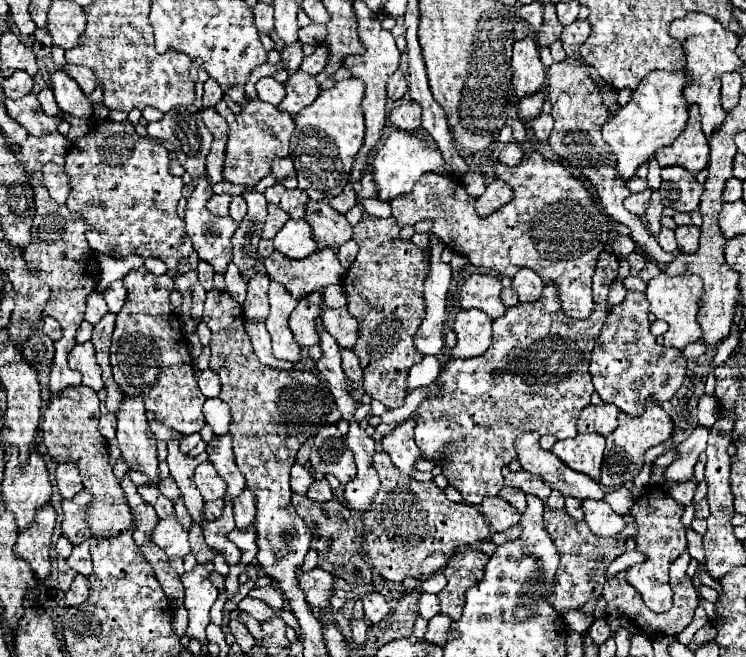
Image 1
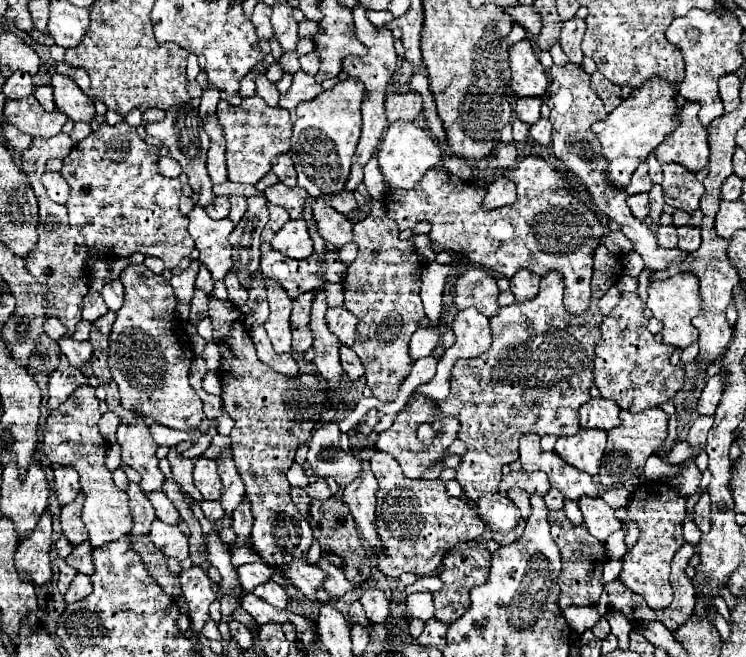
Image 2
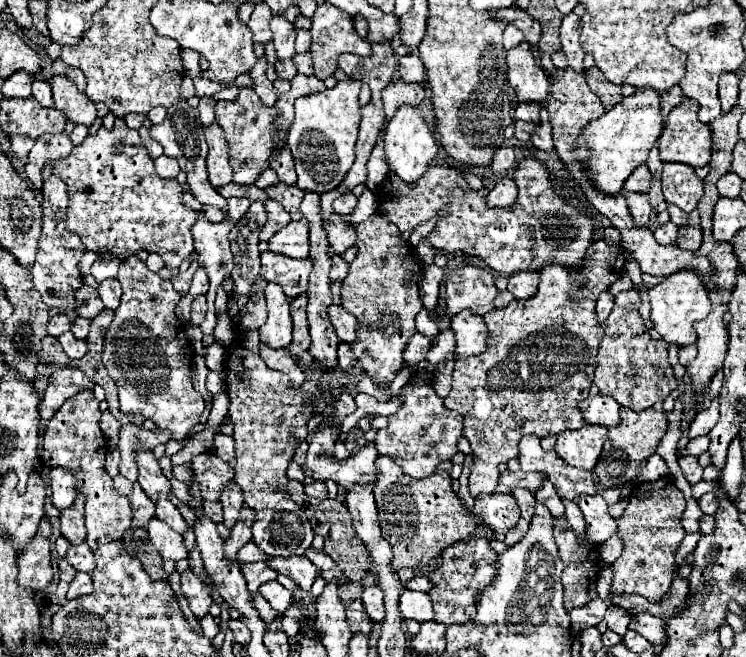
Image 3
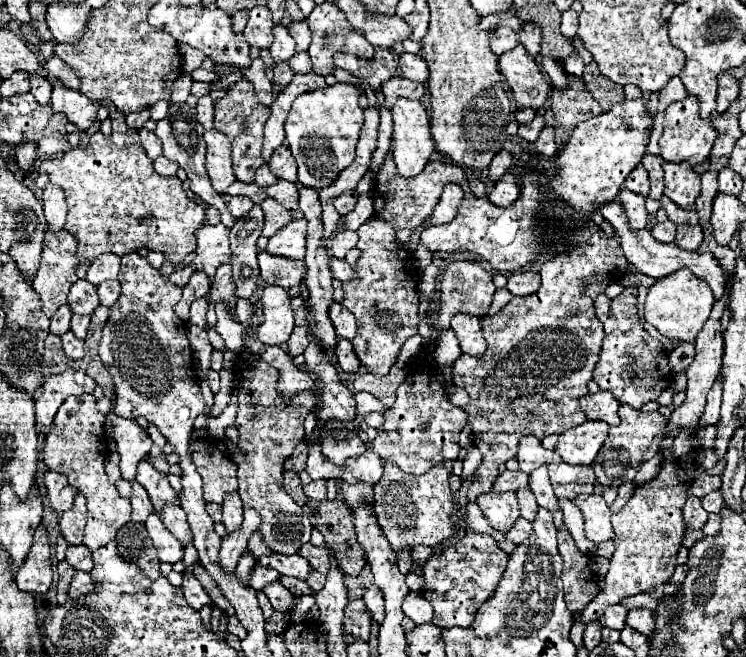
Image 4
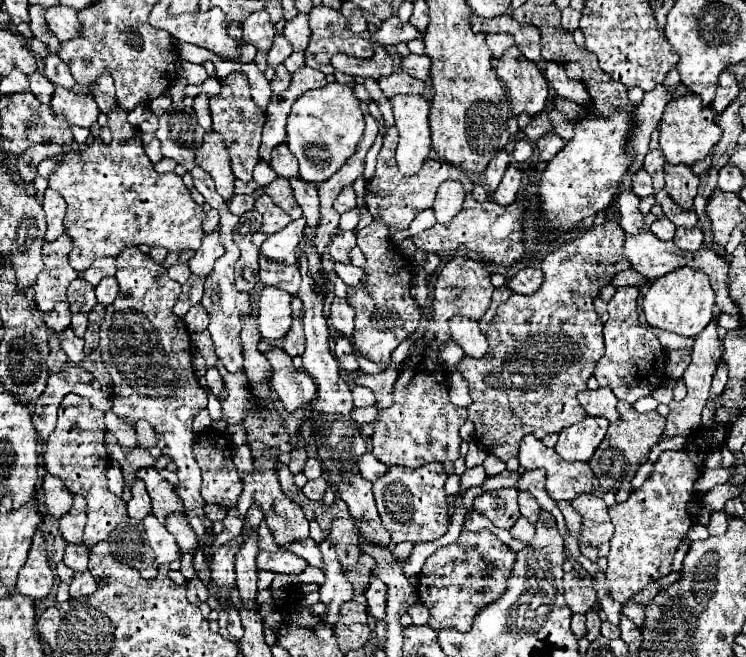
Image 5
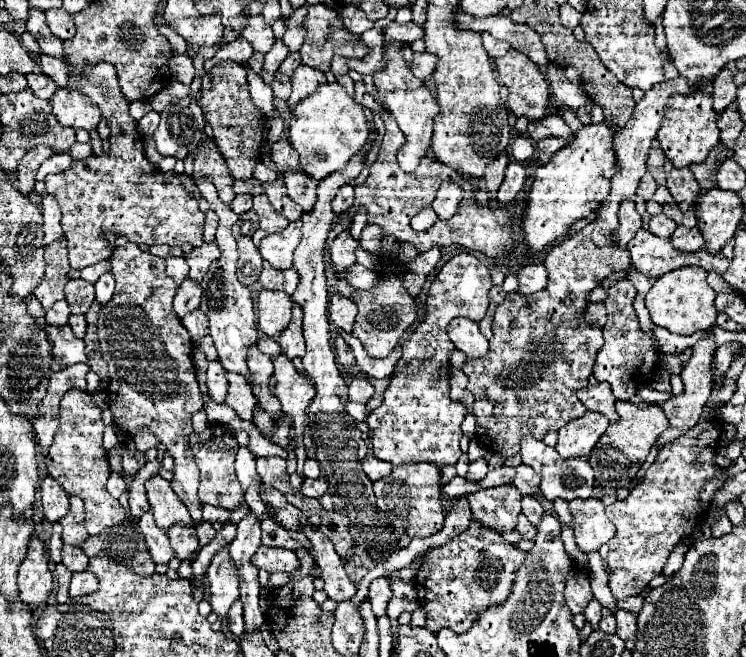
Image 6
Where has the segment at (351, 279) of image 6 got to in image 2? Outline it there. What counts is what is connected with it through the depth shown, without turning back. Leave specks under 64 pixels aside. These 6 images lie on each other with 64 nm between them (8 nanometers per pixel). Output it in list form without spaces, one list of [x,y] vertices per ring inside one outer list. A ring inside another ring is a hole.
[[[276,250],[262,256],[262,274],[278,282],[290,298],[298,298],[302,292],[316,290],[320,282],[342,282],[348,266],[338,258],[338,252],[312,254],[304,260],[292,260]]]

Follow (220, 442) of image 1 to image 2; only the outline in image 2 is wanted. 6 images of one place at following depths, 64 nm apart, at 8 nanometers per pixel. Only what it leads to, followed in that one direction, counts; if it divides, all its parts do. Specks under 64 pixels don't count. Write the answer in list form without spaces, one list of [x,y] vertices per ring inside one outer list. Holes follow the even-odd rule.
[[[222,452],[222,460],[220,464],[220,476],[222,476],[222,508],[228,516],[232,516],[232,512],[236,510],[236,504],[240,504],[240,500],[244,500],[244,484],[234,468],[234,460],[230,452]]]

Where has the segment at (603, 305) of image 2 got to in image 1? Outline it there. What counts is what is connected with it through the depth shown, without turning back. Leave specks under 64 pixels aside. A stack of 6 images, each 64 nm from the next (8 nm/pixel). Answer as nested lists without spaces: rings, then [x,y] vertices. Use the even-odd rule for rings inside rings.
[[[616,280],[616,282],[610,286],[610,294],[608,294],[608,308],[620,304],[620,302],[624,300],[624,296],[626,296],[626,288],[622,286],[620,280]]]

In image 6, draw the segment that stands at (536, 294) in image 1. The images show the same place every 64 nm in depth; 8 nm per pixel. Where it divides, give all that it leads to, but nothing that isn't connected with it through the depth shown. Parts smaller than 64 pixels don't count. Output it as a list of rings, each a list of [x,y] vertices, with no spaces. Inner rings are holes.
[[[528,264],[518,270],[518,282],[520,294],[534,294],[540,292],[540,288],[544,288],[544,284],[548,282],[548,272],[542,264]]]

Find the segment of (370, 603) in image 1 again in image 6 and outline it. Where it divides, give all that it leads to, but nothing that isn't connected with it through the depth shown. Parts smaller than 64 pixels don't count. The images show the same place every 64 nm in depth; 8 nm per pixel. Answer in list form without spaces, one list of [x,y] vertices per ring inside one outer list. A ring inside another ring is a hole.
[[[382,576],[382,578],[372,580],[368,598],[372,600],[372,612],[374,612],[376,616],[386,614],[386,606],[388,606],[390,596],[392,596],[392,588],[390,588],[390,584],[388,584],[388,578]]]

